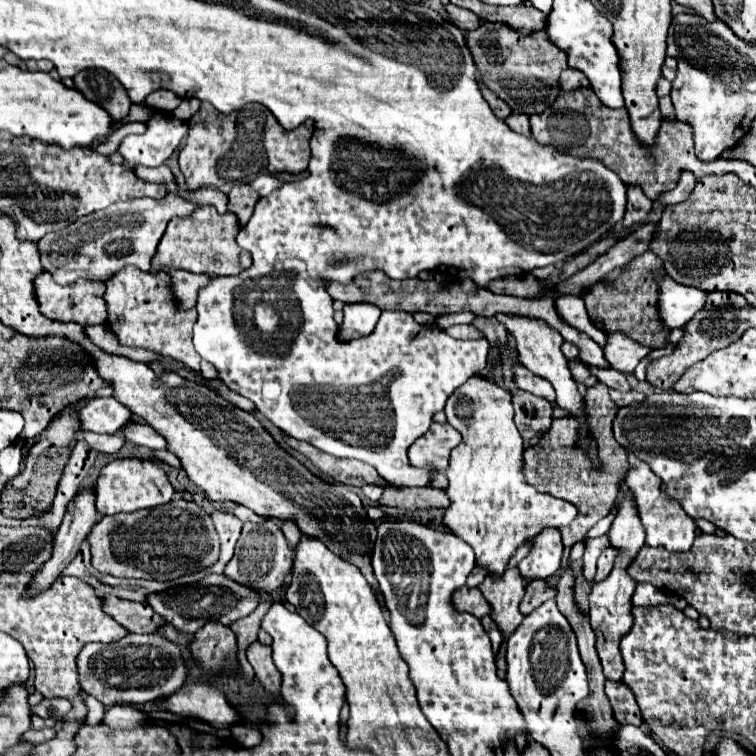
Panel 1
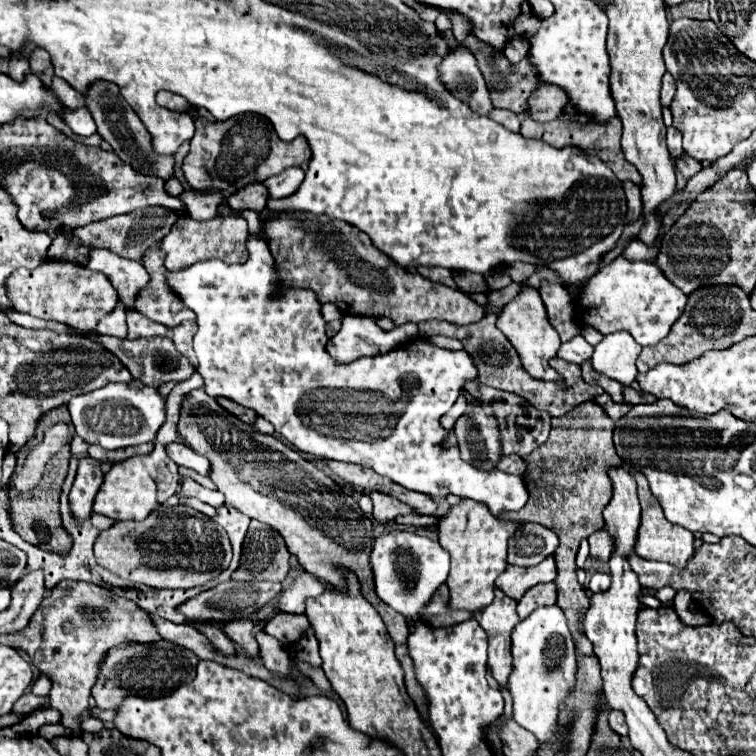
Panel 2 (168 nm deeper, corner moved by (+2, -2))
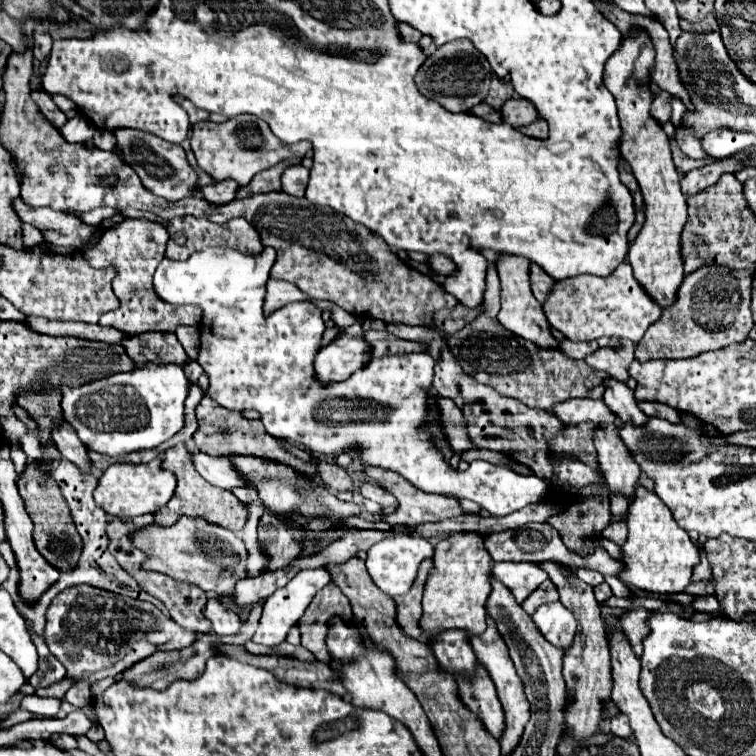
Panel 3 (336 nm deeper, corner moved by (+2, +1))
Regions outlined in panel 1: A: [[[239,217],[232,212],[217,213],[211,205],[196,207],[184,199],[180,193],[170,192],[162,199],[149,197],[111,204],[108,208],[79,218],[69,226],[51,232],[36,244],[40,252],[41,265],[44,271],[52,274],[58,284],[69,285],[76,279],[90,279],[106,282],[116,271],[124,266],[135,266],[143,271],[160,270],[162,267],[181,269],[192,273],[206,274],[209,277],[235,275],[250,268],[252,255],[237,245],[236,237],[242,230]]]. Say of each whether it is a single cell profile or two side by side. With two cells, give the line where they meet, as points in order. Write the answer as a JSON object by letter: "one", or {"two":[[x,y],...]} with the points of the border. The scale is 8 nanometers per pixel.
{"A":{"two":[[197,208],[188,216],[175,216],[167,224],[151,258],[150,265],[152,270]]}}

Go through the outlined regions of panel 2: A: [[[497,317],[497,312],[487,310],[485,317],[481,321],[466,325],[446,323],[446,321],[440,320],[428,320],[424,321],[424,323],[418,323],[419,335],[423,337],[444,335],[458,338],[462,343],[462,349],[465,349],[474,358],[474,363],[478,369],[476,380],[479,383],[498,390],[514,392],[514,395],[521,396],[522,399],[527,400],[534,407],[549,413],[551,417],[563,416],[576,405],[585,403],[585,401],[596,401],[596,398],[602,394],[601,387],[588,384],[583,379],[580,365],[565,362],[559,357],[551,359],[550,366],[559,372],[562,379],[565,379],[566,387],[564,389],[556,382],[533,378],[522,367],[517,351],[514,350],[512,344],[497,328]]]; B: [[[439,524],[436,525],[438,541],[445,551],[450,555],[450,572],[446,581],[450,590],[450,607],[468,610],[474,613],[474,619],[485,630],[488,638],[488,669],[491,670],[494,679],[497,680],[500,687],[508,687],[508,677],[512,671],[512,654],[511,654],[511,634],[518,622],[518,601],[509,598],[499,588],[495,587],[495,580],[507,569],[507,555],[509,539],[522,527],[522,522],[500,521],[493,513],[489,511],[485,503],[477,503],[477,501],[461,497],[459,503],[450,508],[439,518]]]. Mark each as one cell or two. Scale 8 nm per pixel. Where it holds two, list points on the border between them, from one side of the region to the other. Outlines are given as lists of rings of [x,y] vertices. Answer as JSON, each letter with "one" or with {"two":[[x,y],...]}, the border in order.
{"A":"one","B":{"two":[[496,588],[493,591],[492,601],[477,609],[474,613]]}}

